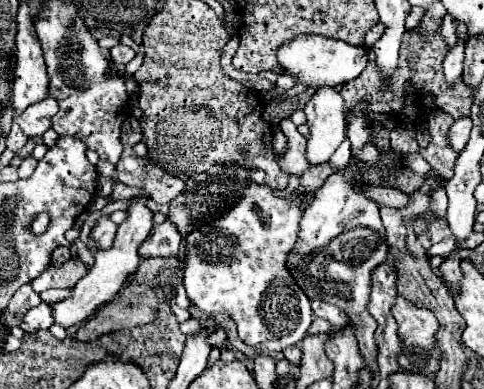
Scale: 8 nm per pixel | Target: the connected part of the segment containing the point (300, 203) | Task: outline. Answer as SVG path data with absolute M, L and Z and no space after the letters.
M248 184L244 194L236 200L236 204L226 210L222 216L214 218L212 222L200 224L196 230L192 230L186 240L186 260L184 260L184 288L192 304L204 312L204 314L226 314L230 316L236 326L240 338L254 346L262 354L280 352L286 346L298 344L310 324L312 324L312 308L308 296L298 288L294 276L290 274L286 266L286 258L290 254L290 248L294 248L300 232L300 220L304 210L308 208L310 200L314 196L304 194L292 194L292 200L284 198L282 192L270 188L268 184Z

